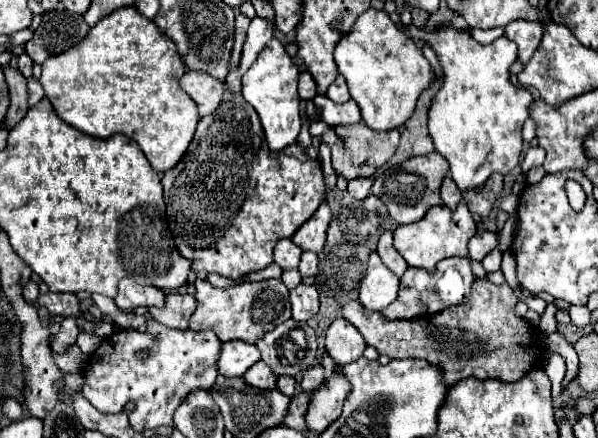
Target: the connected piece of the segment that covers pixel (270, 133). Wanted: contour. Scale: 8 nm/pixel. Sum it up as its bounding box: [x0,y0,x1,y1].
[242,39,302,153]

